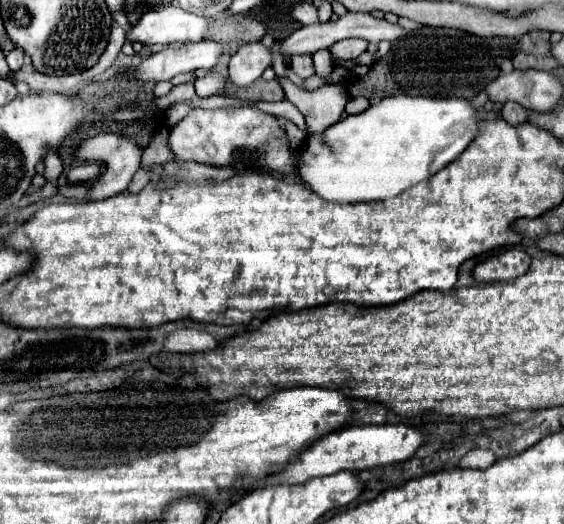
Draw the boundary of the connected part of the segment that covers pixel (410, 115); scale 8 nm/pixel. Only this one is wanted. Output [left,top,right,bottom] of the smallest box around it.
[296,94,480,204]

